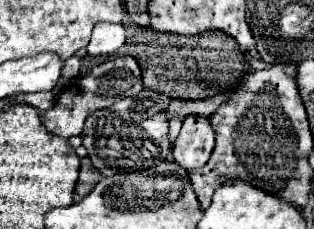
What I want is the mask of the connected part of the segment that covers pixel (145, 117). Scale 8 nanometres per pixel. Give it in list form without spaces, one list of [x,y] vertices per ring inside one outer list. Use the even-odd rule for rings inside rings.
[[[144,89],[128,101],[126,113],[112,109],[94,111],[84,125],[82,145],[88,151],[92,167],[102,173],[102,177],[112,177],[114,173],[134,173],[142,169],[156,167],[160,161],[166,161],[170,155],[168,147],[168,119],[166,107],[170,99],[158,95],[156,91]]]

